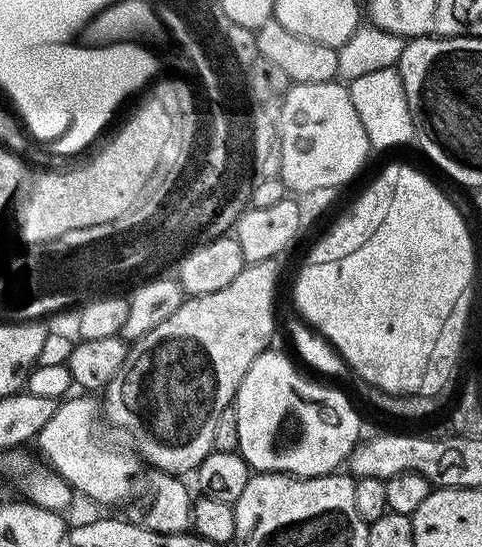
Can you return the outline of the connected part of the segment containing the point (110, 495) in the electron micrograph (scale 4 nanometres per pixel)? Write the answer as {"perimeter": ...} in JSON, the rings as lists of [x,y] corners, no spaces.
{"perimeter":[[[69,397],[61,401],[53,416],[40,429],[40,454],[51,469],[68,481],[76,494],[84,494],[105,508],[115,504],[120,489],[139,472],[142,459],[131,445],[115,446],[100,438],[101,407],[97,399],[96,402],[92,399],[95,397],[80,397],[84,398]]]}

